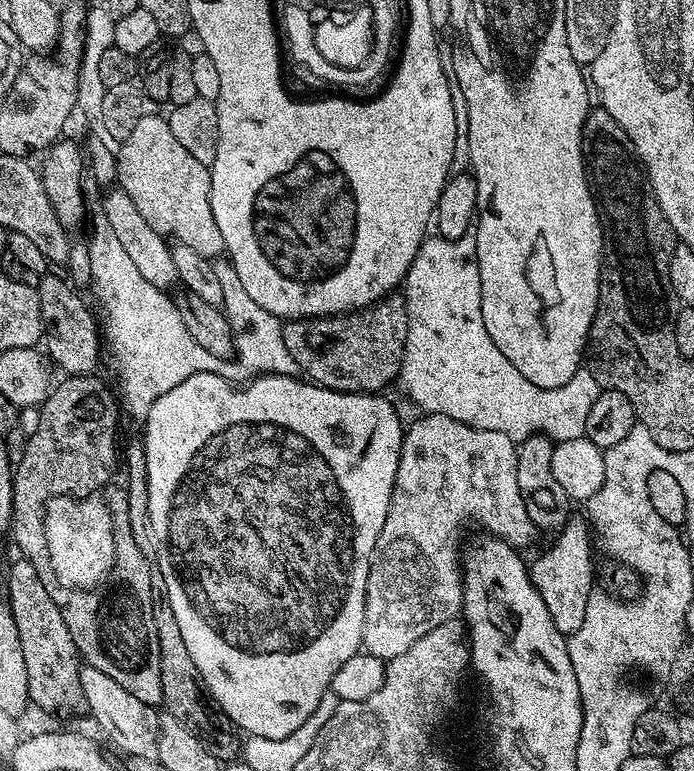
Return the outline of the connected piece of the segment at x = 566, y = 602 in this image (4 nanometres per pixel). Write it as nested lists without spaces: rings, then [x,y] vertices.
[[[573,515],[568,523],[559,529],[552,549],[542,553],[530,564],[532,584],[538,590],[538,594],[542,594],[542,602],[546,602],[550,618],[554,618],[554,626],[558,626],[558,630],[565,634],[571,634],[574,630],[578,630],[578,626],[582,626],[582,621],[586,619],[586,602],[590,602],[590,594],[594,590],[592,584],[594,536],[590,531],[589,521],[583,515],[580,516]]]

